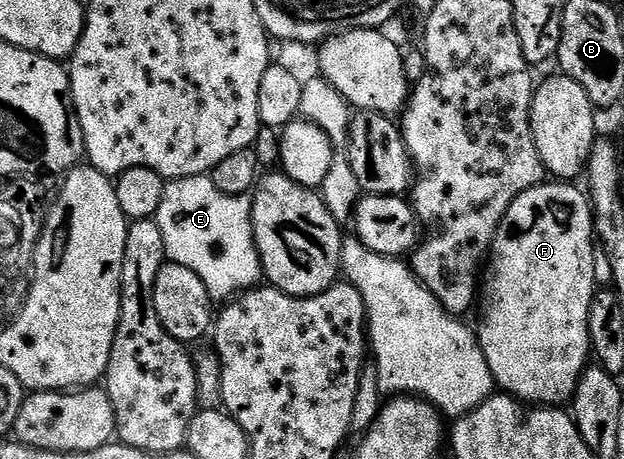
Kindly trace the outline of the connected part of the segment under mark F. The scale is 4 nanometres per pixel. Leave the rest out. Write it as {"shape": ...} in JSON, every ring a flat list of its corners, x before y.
{"shape":[[544,182,537,185,536,188,525,190,511,203,501,226,495,231,489,259,486,261,485,271,481,276,481,287,477,292,477,313,479,312,477,335,481,350,485,354,485,362,489,362,489,370,493,374,496,385,504,393,514,396,516,400,523,401,527,406,566,405,566,400,568,403,574,397,577,382,583,376,583,370,588,367,589,357,592,355,591,339,589,338,589,306,597,291,597,285,595,285,597,244,593,239,595,230,588,193,582,187,579,189,574,188,575,186,571,182]]}

